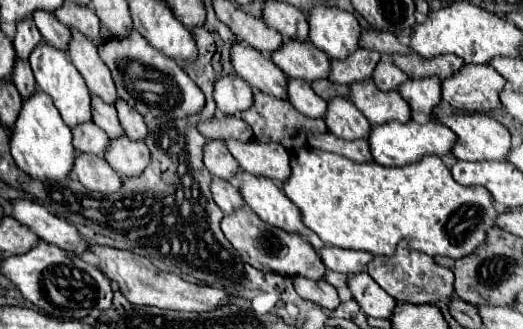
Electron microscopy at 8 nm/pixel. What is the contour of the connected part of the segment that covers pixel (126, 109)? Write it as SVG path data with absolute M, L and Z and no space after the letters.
M118 99L114 107L118 111L118 119L120 119L124 133L132 139L144 139L148 133L148 127L146 127L142 115L134 107L130 107L124 99Z

